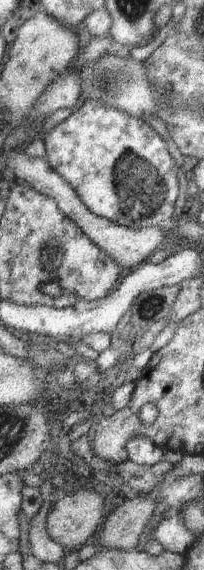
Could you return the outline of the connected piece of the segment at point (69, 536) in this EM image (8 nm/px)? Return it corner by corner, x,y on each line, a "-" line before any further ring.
81,487
52,504
46,517
46,531
50,538
60,544
66,552
87,545
93,540
95,531
101,528
99,523
103,521
101,516
105,508
104,498
104,494
98,494
92,488

